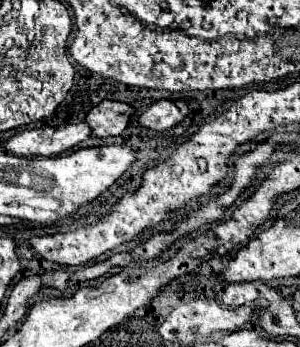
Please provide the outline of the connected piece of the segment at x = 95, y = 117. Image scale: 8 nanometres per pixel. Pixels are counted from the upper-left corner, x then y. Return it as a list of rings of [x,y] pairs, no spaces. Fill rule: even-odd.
[[[106,99],[88,111],[86,123],[92,129],[92,137],[120,135],[126,129],[132,115],[134,109],[130,105]]]

